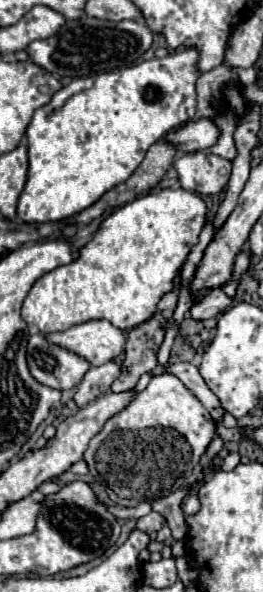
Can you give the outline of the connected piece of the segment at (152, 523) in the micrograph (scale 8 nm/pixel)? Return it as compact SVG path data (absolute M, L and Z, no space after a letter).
M152 511L150 515L136 519L136 529L144 531L144 533L156 533L164 523L166 523L166 521L164 521L164 517L162 517L160 513Z

